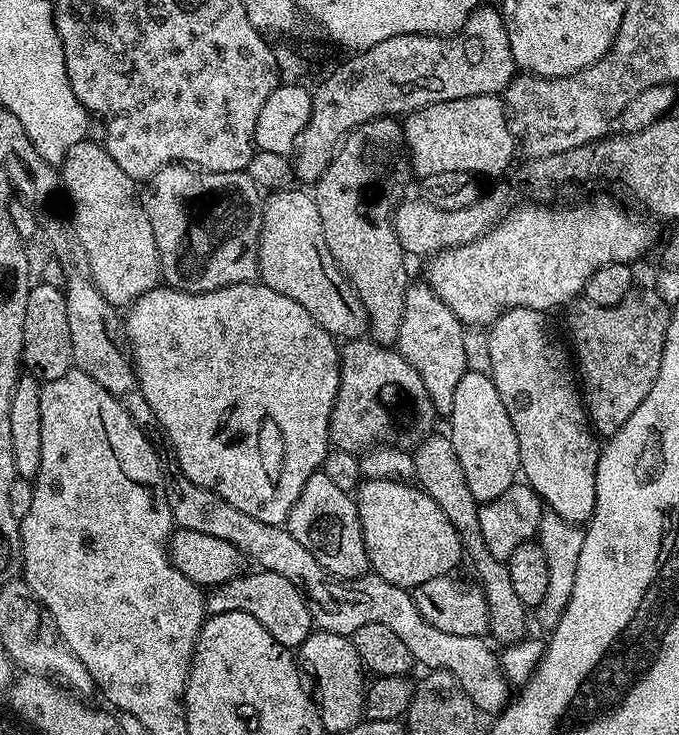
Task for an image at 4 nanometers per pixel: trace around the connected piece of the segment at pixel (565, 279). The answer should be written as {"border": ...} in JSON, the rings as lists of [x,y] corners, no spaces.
{"border":[[[546,202],[527,203],[520,204],[517,208],[515,205],[500,223],[495,224],[486,235],[479,236],[474,242],[463,244],[457,248],[448,248],[444,252],[437,252],[427,261],[428,277],[426,277],[426,283],[428,287],[434,290],[434,294],[438,294],[438,298],[442,298],[442,302],[446,302],[446,306],[450,306],[450,310],[454,310],[454,314],[460,319],[461,324],[465,326],[490,326],[501,314],[509,312],[511,308],[533,308],[539,312],[547,313],[548,308],[556,308],[559,304],[564,303],[567,305],[583,293],[586,282],[590,282],[590,274],[594,274],[594,270],[602,270],[602,266],[610,266],[611,264],[635,265],[636,260],[642,259],[651,250],[652,243],[656,240],[655,230],[646,221],[631,216],[626,209],[618,208],[614,204],[586,204],[582,208],[570,208],[564,204],[561,208],[552,208],[556,206],[551,206]]]}

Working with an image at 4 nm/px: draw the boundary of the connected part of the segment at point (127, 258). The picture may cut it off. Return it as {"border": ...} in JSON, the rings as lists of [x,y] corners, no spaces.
{"border":[[[85,138],[68,151],[68,157],[62,165],[62,188],[63,191],[68,191],[68,196],[72,199],[70,227],[84,251],[88,273],[92,275],[96,289],[103,294],[106,302],[130,306],[142,294],[157,287],[162,280],[158,246],[154,242],[154,230],[150,230],[150,218],[146,218],[146,210],[140,205],[137,181],[131,180],[126,170],[122,170],[122,166],[110,158],[103,143],[96,141],[95,144],[92,138]]]}

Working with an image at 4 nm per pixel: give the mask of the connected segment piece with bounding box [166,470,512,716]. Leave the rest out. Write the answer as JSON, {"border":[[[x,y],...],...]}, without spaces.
{"border":[[[179,470],[169,471],[166,483],[176,528],[198,530],[198,534],[222,538],[222,542],[230,542],[230,546],[234,546],[251,563],[253,560],[257,569],[282,574],[282,578],[294,582],[312,609],[313,621],[324,620],[323,631],[350,638],[358,626],[390,626],[390,630],[394,630],[394,634],[398,634],[398,638],[402,638],[402,643],[410,649],[417,665],[425,664],[425,669],[446,670],[454,674],[477,711],[496,716],[511,701],[512,686],[506,679],[495,649],[493,652],[481,636],[446,634],[446,630],[430,626],[430,622],[418,614],[418,606],[412,601],[409,589],[394,586],[375,574],[359,576],[356,580],[340,580],[328,573],[318,558],[314,558],[314,554],[310,554],[310,550],[306,550],[306,546],[302,546],[302,542],[298,542],[298,538],[288,532],[287,527],[258,522],[258,518],[242,514],[218,494],[187,480]]]}

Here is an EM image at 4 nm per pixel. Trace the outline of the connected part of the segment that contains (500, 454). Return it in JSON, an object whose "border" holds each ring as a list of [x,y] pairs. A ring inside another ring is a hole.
{"border":[[[464,373],[462,382],[458,382],[454,390],[450,419],[450,439],[454,454],[458,454],[458,462],[462,462],[462,471],[466,473],[470,490],[477,494],[495,494],[510,490],[510,486],[517,483],[520,472],[518,434],[514,434],[510,414],[506,414],[506,406],[502,406],[502,398],[498,398],[498,390],[489,373]]]}

